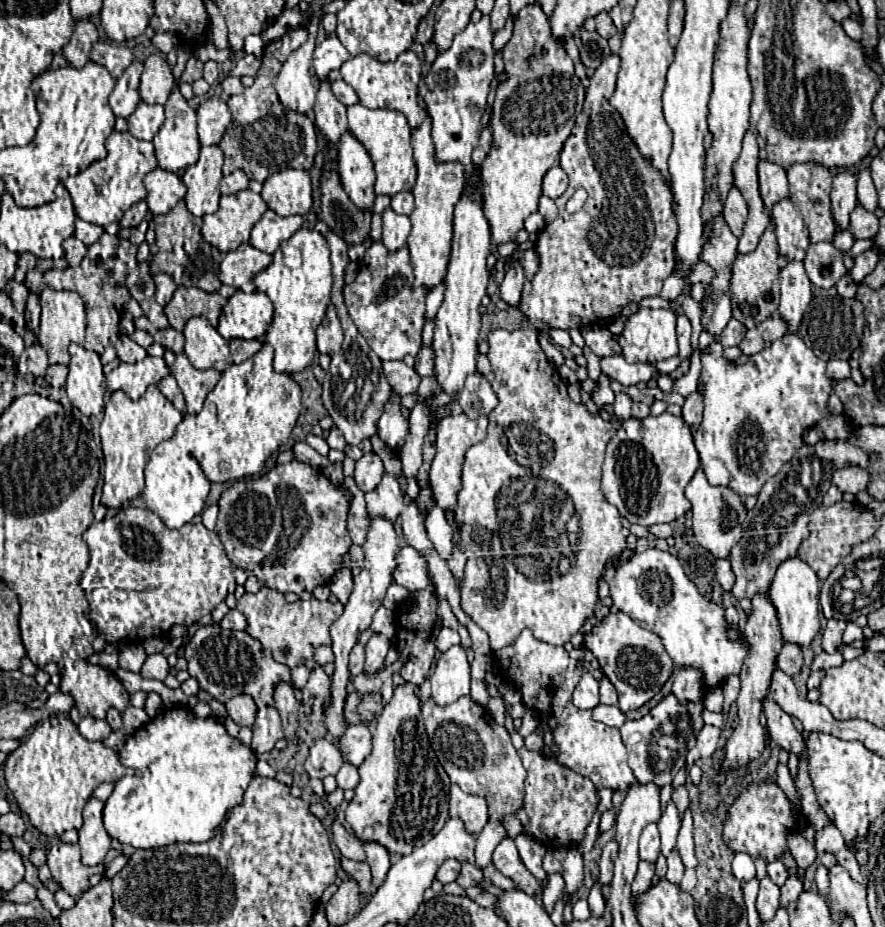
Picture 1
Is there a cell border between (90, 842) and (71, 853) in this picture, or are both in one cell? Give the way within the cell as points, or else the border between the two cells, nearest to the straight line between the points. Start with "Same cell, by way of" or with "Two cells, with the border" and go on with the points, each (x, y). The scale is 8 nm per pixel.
Two cells, with the border (78, 843), (81, 847), (81, 862), (83, 862), (83, 864), (86, 864), (87, 866), (96, 867), (96, 865), (102, 863)

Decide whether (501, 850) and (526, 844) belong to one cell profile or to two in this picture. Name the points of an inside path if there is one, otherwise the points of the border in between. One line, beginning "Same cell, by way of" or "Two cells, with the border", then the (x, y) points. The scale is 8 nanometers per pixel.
Two cells, with the border (514, 840), (525, 868), (539, 880), (542, 884), (542, 889), (544, 889)

